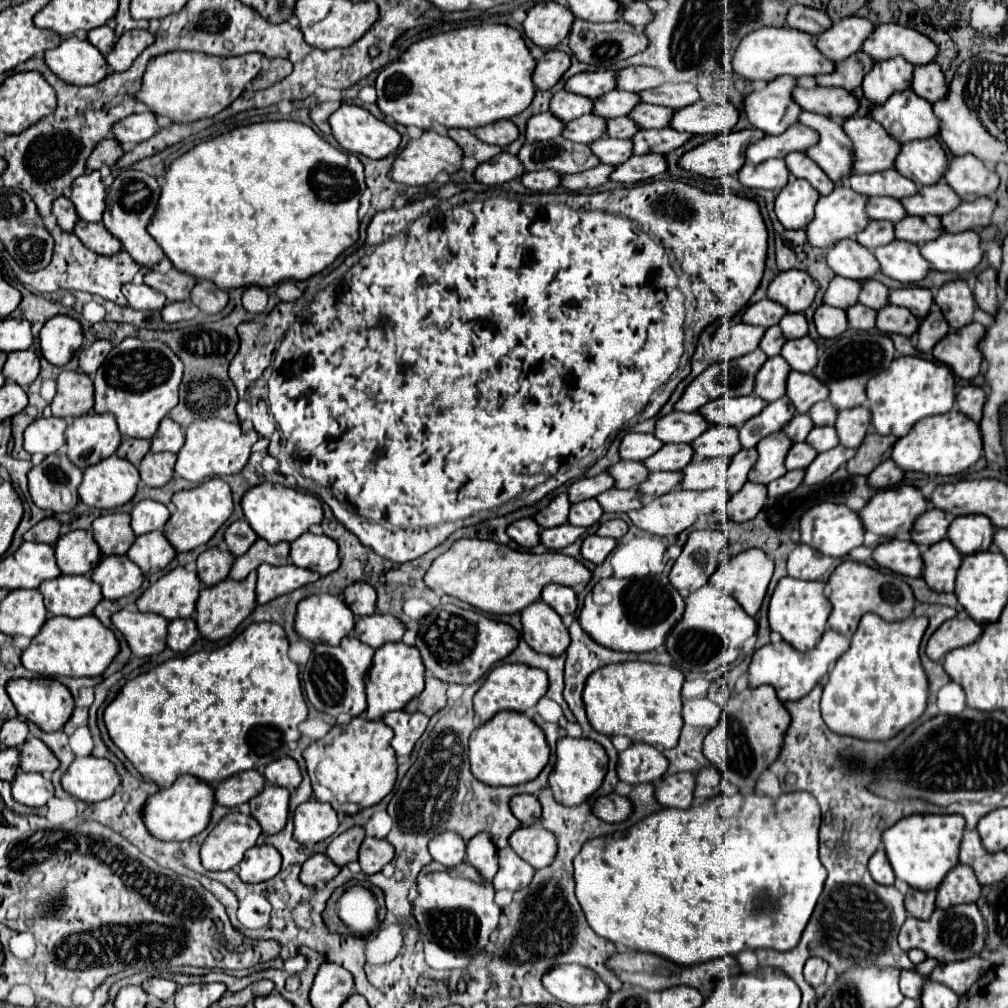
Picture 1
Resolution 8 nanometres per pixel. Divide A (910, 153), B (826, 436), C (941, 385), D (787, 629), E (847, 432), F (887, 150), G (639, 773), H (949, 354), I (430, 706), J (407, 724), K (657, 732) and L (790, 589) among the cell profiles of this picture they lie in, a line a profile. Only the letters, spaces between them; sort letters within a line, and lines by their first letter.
A
B
C
D L
E
F
G
H
I
J
K

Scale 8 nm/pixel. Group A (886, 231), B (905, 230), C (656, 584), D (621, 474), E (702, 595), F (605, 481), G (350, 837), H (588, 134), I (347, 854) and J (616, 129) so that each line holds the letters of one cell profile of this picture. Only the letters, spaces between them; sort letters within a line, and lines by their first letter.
A
B
C
D
E
F
G I
H
J

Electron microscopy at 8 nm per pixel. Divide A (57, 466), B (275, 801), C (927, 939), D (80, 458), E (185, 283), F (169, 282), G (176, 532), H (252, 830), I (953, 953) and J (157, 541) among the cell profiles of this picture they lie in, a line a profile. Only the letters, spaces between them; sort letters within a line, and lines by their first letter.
A
B
C I
D
E F
G
H
J

